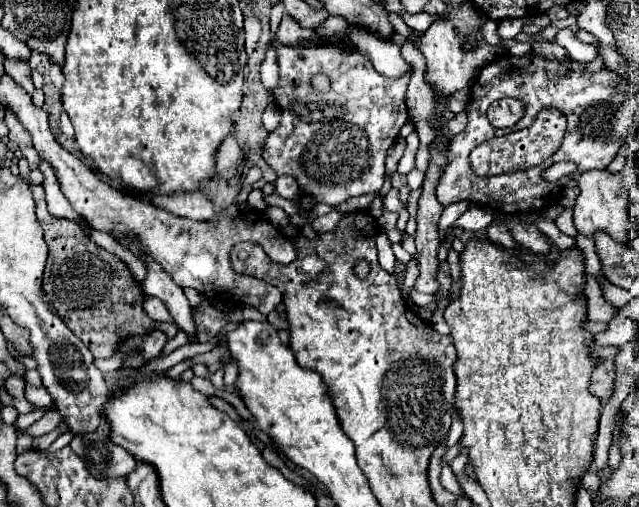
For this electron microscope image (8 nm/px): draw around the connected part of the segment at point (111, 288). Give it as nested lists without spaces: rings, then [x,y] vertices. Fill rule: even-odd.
[[[30,184],[36,202],[36,216],[44,230],[44,240],[50,248],[48,262],[44,270],[44,292],[50,298],[54,310],[62,320],[86,342],[94,358],[110,358],[120,340],[130,334],[142,334],[152,326],[160,326],[172,340],[178,332],[174,324],[162,324],[150,318],[144,310],[144,290],[130,274],[128,266],[108,252],[98,252],[98,248],[84,236],[78,224],[64,218],[54,218],[46,208],[46,196],[42,184]]]

